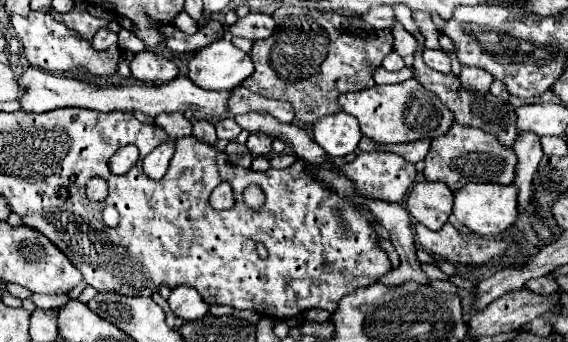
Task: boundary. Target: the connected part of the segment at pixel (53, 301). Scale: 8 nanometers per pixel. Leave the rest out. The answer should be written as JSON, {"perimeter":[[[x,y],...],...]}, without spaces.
{"perimeter":[[[33,293],[29,299],[37,306],[42,309],[51,309],[60,307],[68,300],[70,297],[67,294],[61,294],[61,295],[43,295],[38,293]]]}

